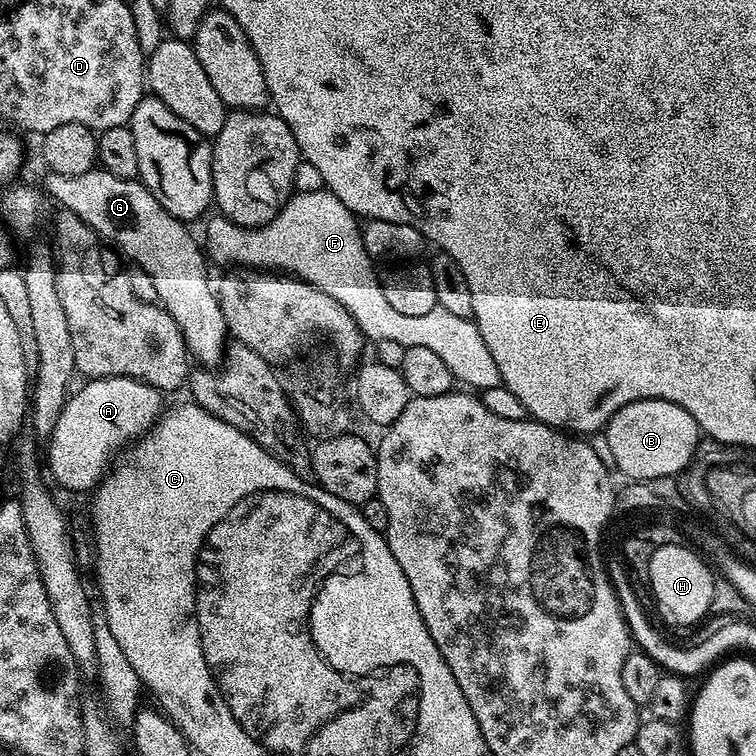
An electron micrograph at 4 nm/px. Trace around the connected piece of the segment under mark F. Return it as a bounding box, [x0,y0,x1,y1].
[202,191,501,390]

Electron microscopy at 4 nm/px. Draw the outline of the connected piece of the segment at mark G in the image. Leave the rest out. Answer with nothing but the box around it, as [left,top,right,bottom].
[43,170,230,369]

